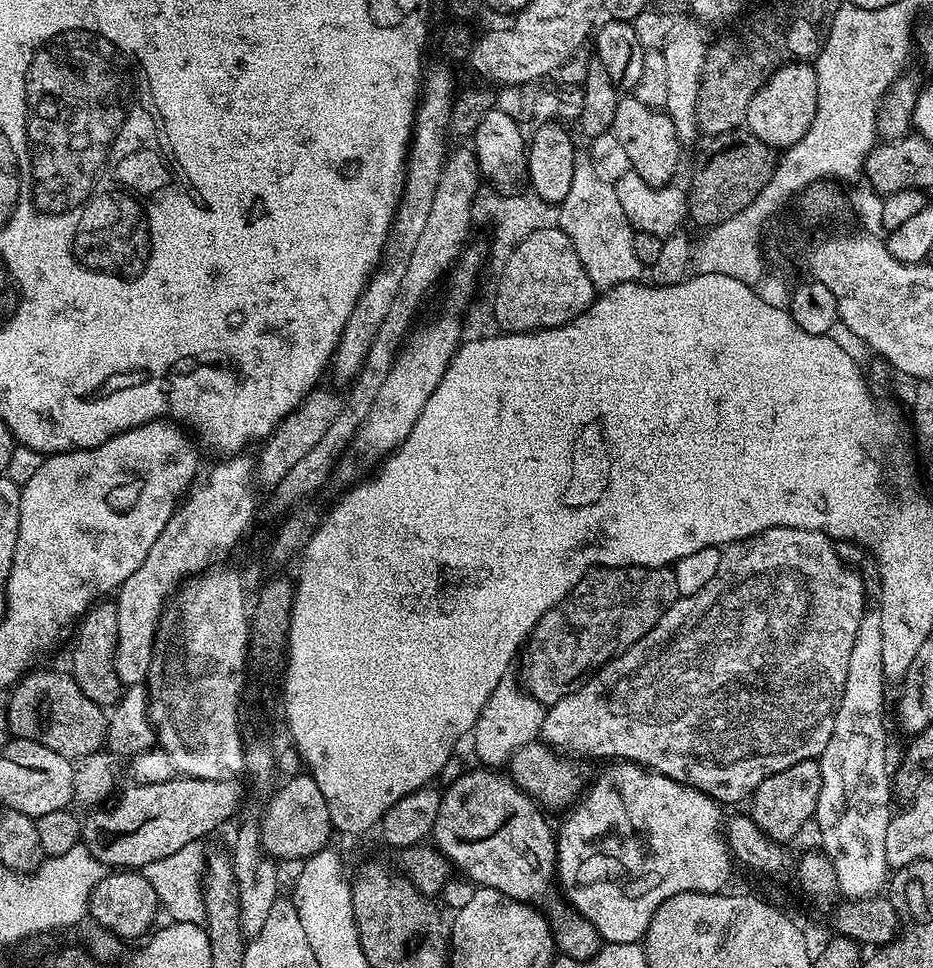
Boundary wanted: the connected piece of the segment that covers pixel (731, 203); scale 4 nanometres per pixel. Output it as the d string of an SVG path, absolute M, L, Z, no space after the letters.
M737 130L707 141L709 156L692 172L692 186L686 190L686 212L696 224L711 226L734 218L738 210L746 210L758 190L770 182L778 163L777 153L752 132Z

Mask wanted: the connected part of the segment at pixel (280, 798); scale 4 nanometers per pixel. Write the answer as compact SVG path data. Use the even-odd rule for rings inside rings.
M307 774L296 776L281 786L280 792L272 796L268 809L264 812L264 820L259 821L260 842L265 852L277 861L296 860L303 862L308 857L327 849L328 839L334 835L330 810L326 806L326 798L322 798L322 790L318 790L318 782Z

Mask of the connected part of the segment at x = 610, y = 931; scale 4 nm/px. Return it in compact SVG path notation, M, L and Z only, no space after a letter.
M635 762L605 764L608 765L597 776L596 785L579 797L560 828L558 824L558 884L568 891L567 903L595 926L601 941L640 944L648 932L650 918L654 918L658 906L662 906L666 898L683 892L725 891L732 876L734 857L722 831L721 805L707 792L666 778Z

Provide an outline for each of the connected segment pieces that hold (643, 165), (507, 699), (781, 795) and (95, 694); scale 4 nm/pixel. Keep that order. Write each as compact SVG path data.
M632 94L621 95L614 113L610 136L616 139L617 146L624 151L624 156L628 159L627 167L646 178L648 184L663 186L673 179L672 175L680 164L682 145L667 111L651 108Z
M508 678L503 680L494 694L490 694L486 706L482 706L482 714L470 733L479 763L492 770L507 765L519 748L533 743L539 737L544 721L545 705L535 700L519 683L516 684L511 684Z
M819 759L803 760L770 778L766 778L756 788L754 819L757 826L770 839L779 842L792 840L815 817L819 788L822 786L819 764Z
M100 602L84 613L75 633L70 674L78 682L82 694L95 704L112 706L122 695L122 685L116 673L116 643L118 642L118 614L115 603Z

